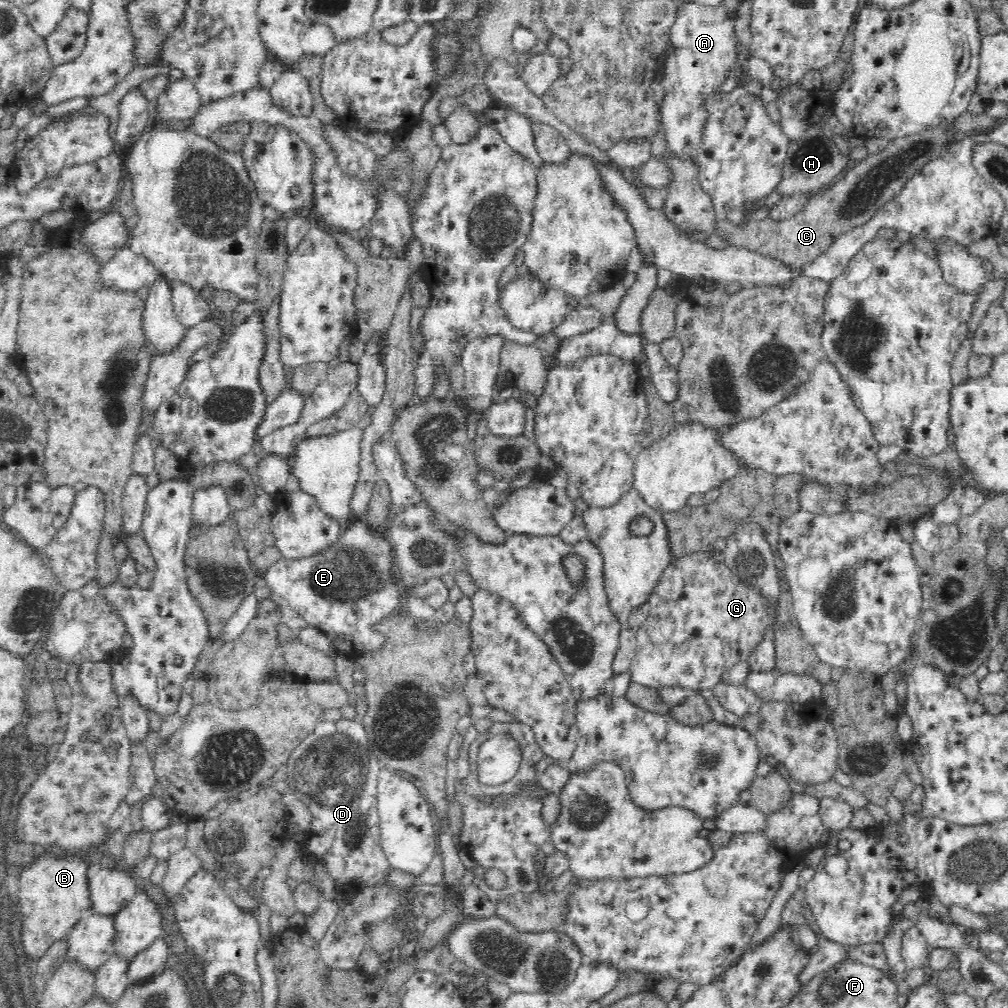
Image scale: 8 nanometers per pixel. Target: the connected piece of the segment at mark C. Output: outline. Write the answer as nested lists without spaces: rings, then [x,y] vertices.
[[[955,120],[892,140],[883,152],[863,158],[852,170],[841,175],[824,194],[809,196],[800,212],[783,224],[752,219],[743,231],[732,228],[732,243],[735,247],[756,251],[759,256],[798,269],[803,278],[812,278],[804,276],[804,268],[824,254],[837,236],[873,219],[887,202],[893,201],[904,190],[910,178],[946,152],[946,148],[956,140],[952,128]]]

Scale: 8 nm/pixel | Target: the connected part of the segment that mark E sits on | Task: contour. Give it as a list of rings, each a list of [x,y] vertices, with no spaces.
[[[356,519],[344,527],[338,540],[324,552],[315,554],[313,557],[294,560],[283,556],[275,564],[268,567],[262,578],[268,585],[267,589],[286,600],[310,627],[315,627],[328,637],[336,636],[336,638],[329,639],[339,654],[356,655],[354,632],[358,630],[360,618],[370,618],[374,614],[388,616],[392,612],[392,608],[396,608],[396,604],[400,604],[400,596],[374,596],[374,590],[384,590],[384,586],[396,588],[399,585],[397,578],[402,578],[402,575],[396,569],[396,564],[392,559],[391,544],[385,535],[378,535],[372,529],[368,529],[362,519]]]

